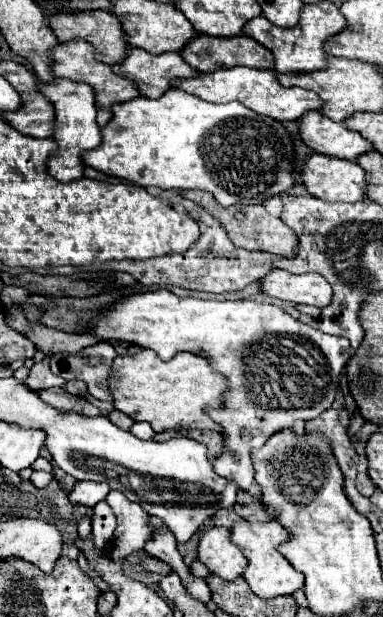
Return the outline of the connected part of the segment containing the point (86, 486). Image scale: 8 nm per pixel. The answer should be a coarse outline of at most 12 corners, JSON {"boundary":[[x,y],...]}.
{"boundary":[[77,482],[73,504],[93,508],[110,492],[108,484]]}

